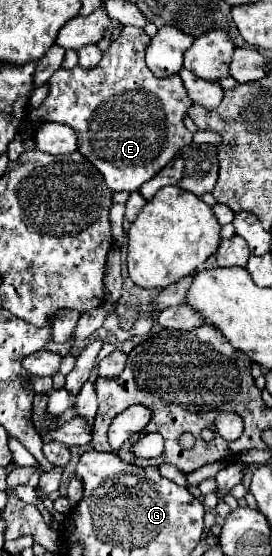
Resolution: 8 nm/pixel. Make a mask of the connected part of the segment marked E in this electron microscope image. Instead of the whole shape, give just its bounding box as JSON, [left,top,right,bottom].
[30,27,192,191]

